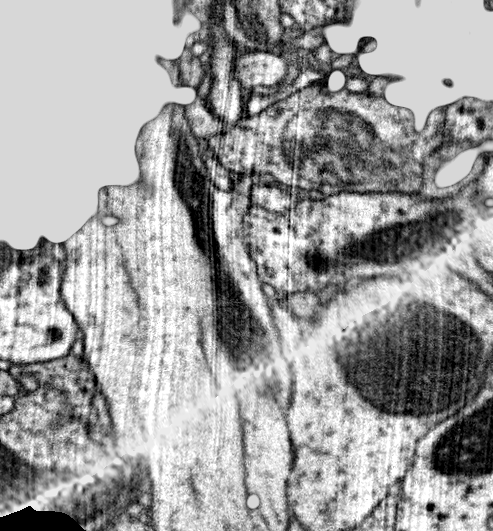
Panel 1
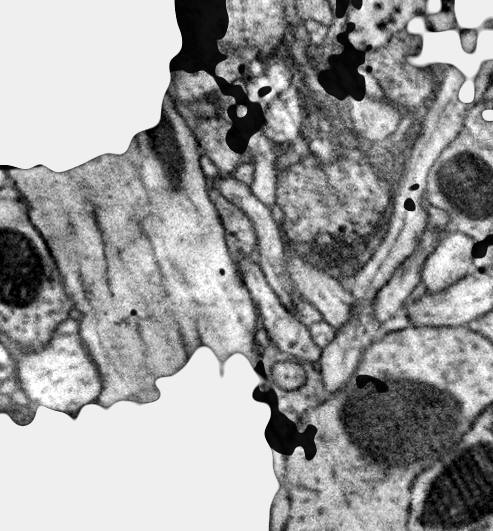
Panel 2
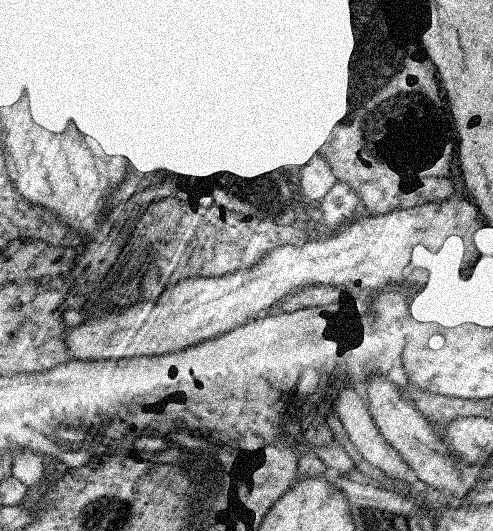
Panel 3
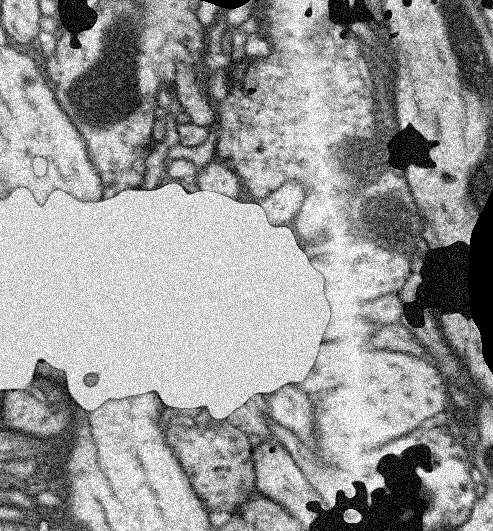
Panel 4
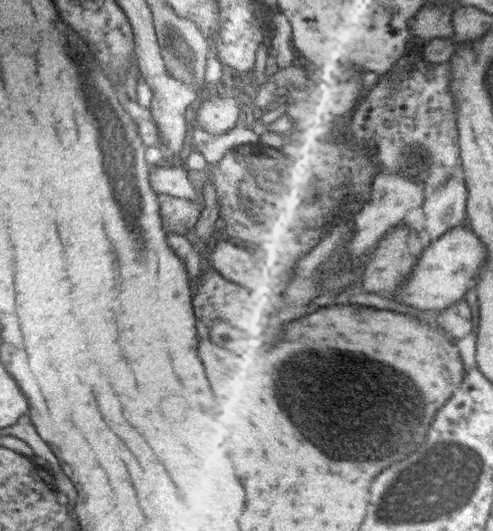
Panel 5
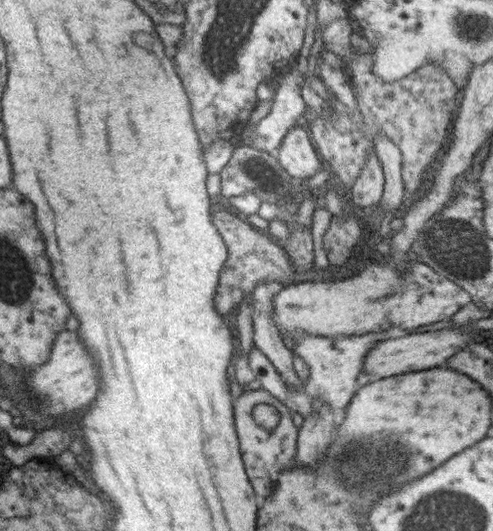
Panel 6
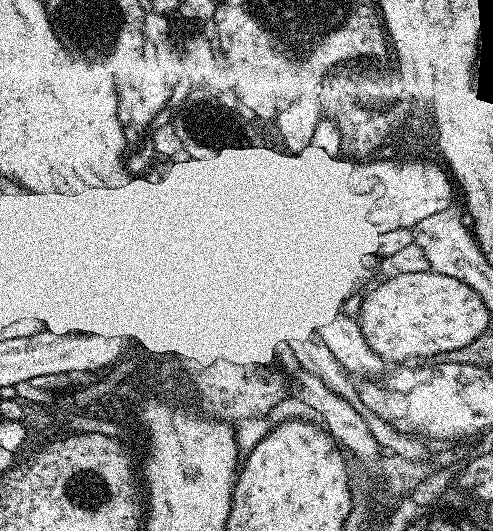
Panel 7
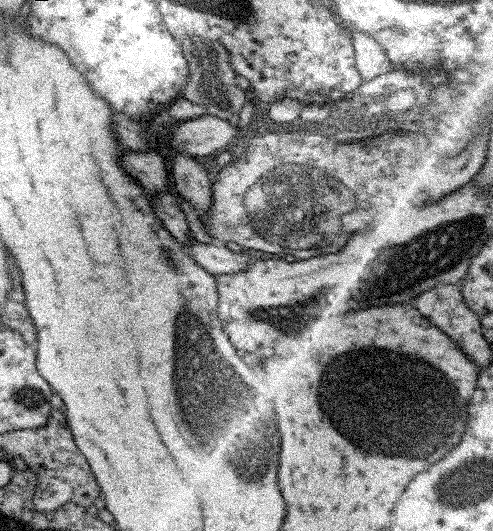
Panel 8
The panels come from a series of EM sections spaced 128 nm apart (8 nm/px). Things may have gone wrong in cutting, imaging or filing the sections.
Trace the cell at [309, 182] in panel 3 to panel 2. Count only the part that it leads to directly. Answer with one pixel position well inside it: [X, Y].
[374, 121]

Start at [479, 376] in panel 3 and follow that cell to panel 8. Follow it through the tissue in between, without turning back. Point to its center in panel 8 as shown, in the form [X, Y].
[347, 455]

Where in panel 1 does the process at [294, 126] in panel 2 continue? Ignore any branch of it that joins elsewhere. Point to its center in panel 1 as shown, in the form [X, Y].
[258, 69]

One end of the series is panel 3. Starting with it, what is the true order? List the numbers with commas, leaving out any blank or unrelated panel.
3, 7, 4, 6, 2, 5, 1, 8

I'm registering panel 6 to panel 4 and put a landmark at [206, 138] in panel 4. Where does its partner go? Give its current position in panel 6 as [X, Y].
[297, 113]

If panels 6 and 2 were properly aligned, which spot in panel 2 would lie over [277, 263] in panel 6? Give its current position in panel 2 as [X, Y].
[281, 229]

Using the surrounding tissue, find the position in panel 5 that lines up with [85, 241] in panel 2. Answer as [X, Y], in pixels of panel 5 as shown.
[23, 253]

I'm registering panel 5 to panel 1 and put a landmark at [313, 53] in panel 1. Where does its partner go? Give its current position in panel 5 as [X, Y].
[249, 106]

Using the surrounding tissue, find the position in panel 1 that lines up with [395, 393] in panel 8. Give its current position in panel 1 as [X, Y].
[420, 343]

